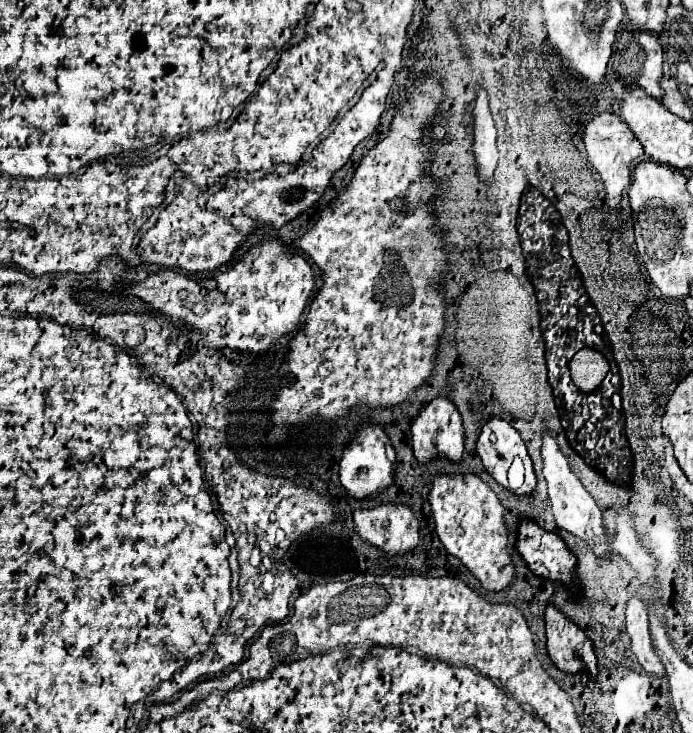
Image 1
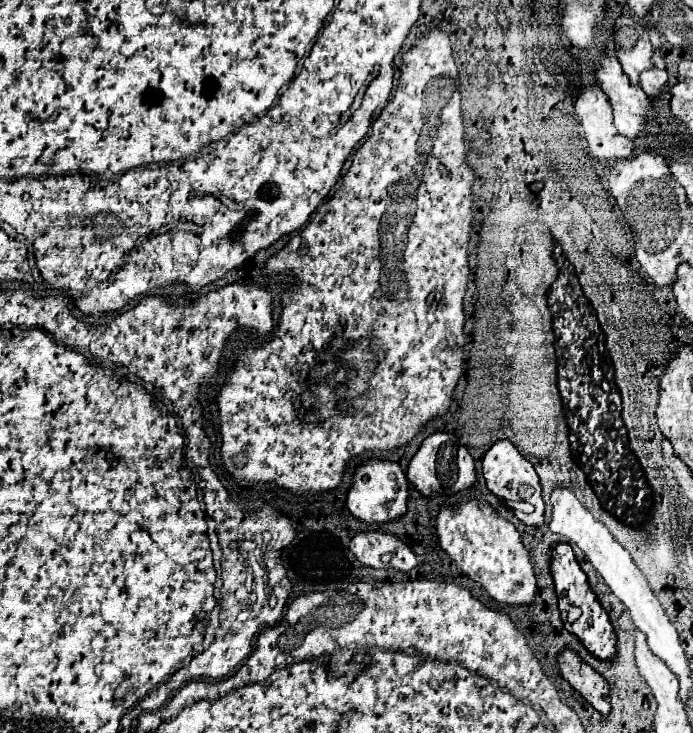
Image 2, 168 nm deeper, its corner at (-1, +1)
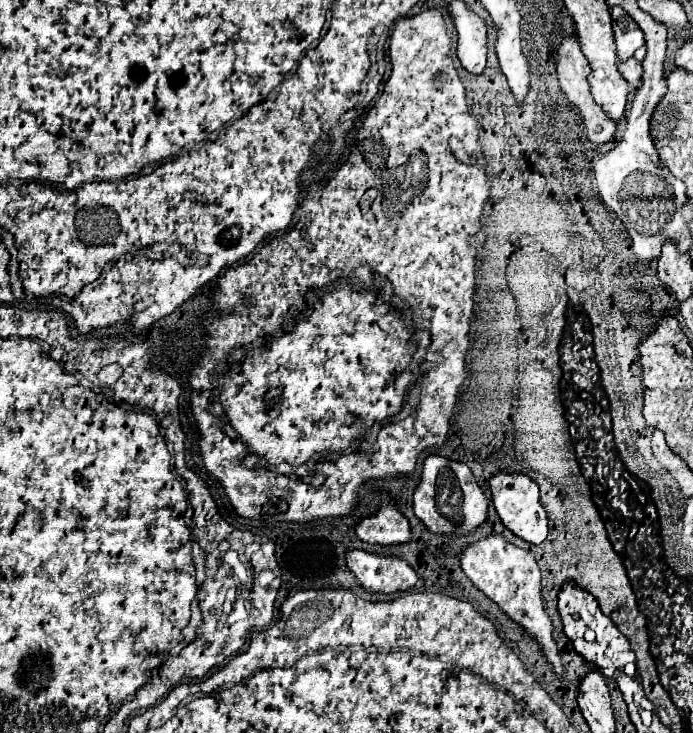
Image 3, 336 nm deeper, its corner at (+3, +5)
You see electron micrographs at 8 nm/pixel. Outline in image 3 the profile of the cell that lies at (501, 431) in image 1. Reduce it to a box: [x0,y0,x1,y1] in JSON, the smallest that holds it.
[490,468,548,544]

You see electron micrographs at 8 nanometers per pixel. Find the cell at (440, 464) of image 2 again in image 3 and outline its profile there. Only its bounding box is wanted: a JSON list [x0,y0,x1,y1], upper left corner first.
[414,454,488,536]

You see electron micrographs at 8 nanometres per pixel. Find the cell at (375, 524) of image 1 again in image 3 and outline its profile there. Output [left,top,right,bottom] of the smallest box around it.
[346,550,418,592]

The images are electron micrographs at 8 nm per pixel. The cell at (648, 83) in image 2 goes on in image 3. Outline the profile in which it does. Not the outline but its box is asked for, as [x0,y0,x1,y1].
[618,58,642,86]

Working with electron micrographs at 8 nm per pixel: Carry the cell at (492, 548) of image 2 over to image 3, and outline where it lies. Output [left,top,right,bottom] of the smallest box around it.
[460,534,564,678]

